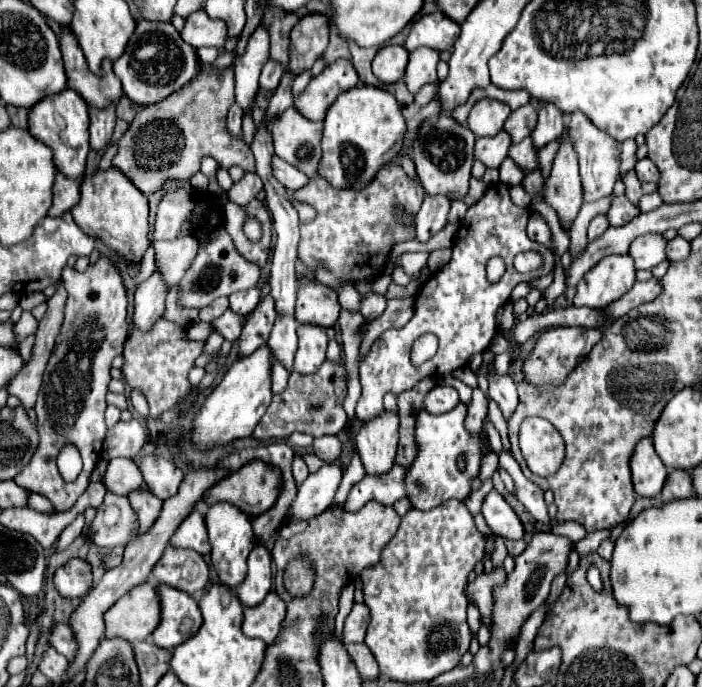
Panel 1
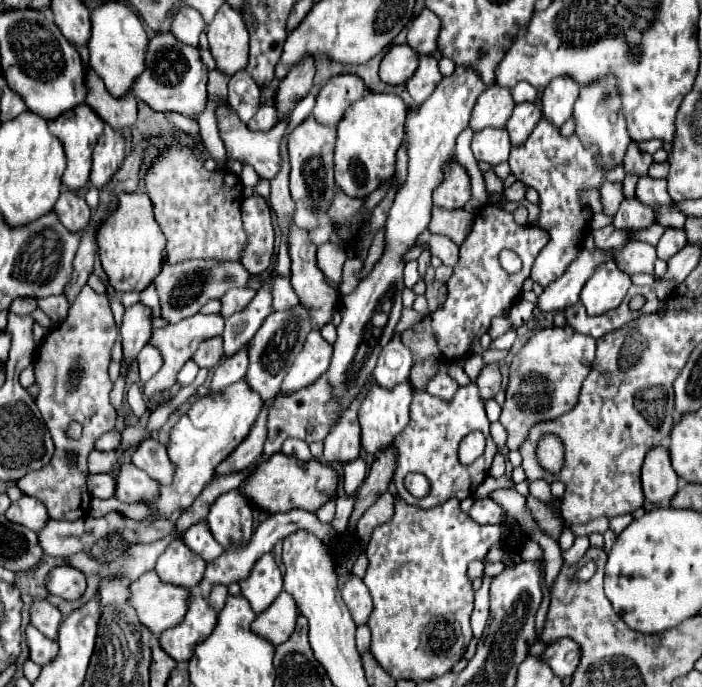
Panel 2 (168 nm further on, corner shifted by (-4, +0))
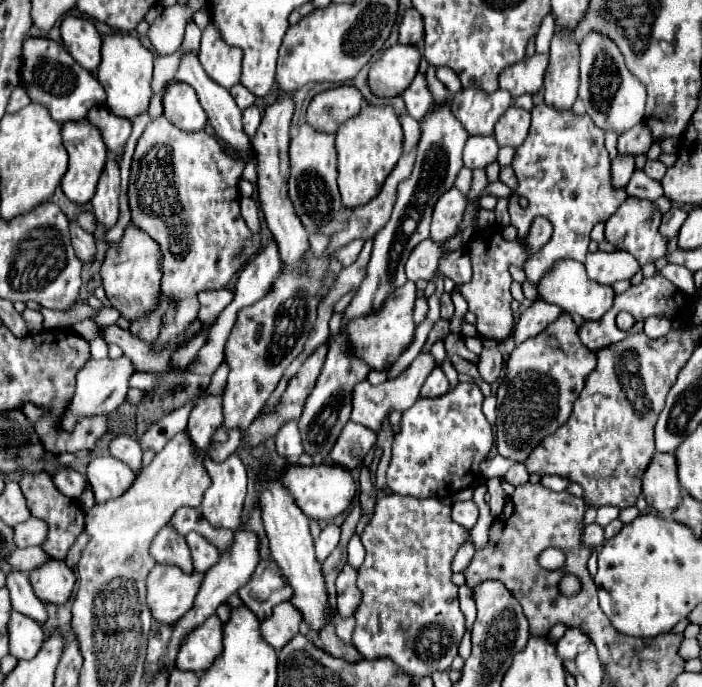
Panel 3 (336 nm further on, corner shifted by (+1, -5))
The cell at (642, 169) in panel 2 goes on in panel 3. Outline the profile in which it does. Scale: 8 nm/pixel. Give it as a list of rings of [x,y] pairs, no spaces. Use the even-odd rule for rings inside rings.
[[[637,124],[633,126],[633,130],[627,130],[625,134],[619,136],[617,150],[619,150],[619,156],[639,156],[639,154],[647,154],[651,144],[653,140],[647,126]]]

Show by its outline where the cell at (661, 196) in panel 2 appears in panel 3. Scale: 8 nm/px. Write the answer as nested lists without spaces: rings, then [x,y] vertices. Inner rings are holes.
[[[635,172],[627,184],[627,194],[653,202],[659,196],[663,196],[663,190],[661,190],[661,184],[657,180],[647,178],[645,172]]]

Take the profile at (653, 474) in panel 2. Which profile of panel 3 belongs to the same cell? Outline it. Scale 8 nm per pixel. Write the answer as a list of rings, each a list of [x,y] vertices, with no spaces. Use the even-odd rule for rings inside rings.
[[[655,454],[651,464],[647,466],[643,474],[643,496],[647,500],[647,506],[663,512],[663,510],[675,510],[681,500],[681,486],[677,482],[677,462],[673,462],[673,454]]]

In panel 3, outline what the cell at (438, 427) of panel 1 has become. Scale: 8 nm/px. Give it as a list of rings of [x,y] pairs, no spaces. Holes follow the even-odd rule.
[[[475,382],[459,384],[437,398],[419,398],[403,412],[401,430],[393,436],[393,456],[387,468],[391,492],[413,498],[449,498],[481,478],[479,464],[489,458],[493,430],[481,412],[483,394]]]

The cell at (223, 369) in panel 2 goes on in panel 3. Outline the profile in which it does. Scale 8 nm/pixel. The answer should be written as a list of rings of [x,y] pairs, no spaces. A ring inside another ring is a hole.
[[[203,396],[189,414],[187,432],[193,438],[193,444],[204,450],[215,434],[215,430],[223,424],[223,398],[221,396]]]

